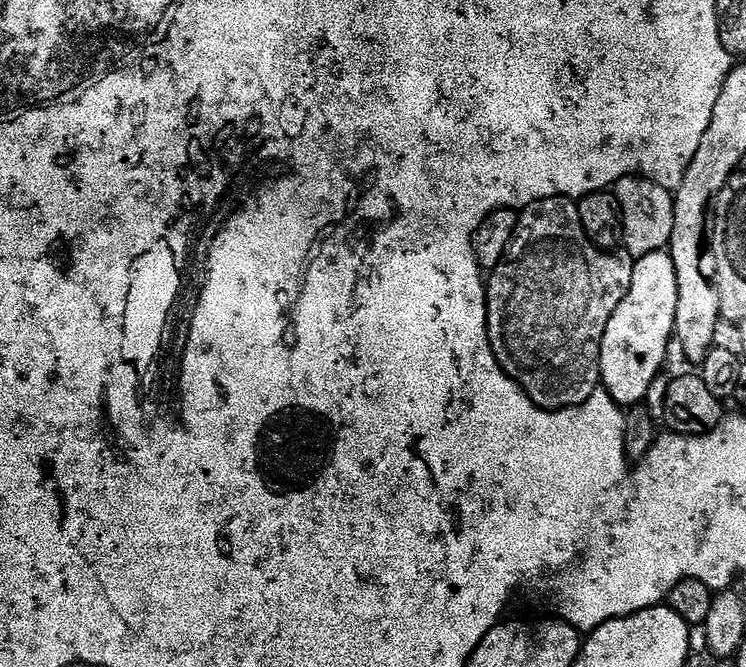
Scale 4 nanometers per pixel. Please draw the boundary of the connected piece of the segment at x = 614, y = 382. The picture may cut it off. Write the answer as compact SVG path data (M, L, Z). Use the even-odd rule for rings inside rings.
M667 251L646 254L637 259L632 265L630 290L626 298L614 310L610 322L606 326L606 334L602 338L600 351L600 383L621 406L639 404L645 399L644 395L652 388L664 359L668 356L668 339L673 339L676 330L676 311L678 310L678 278L674 270L674 262Z

